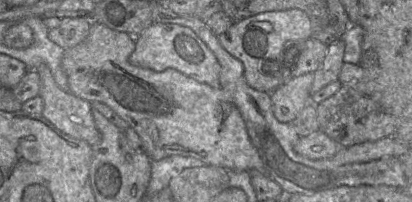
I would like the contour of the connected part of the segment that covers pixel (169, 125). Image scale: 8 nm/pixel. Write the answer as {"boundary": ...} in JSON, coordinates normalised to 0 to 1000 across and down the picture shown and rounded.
{"boundary":[[[223,109],[211,178],[192,218],[155,248],[148,327],[165,391],[167,455],[216,505],[245,505],[265,525],[284,569],[301,589],[318,634],[330,649],[347,703],[350,752],[369,797],[383,797],[415,767],[437,767],[483,787],[498,812],[498,822],[529,822],[541,827],[549,842],[566,847],[638,851],[638,807],[604,688],[587,574],[553,470],[549,470],[529,426],[512,426],[481,406],[420,337],[408,337],[398,351],[374,351],[323,322],[316,312],[313,282],[325,243],[325,178],[318,178],[303,158],[274,149],[238,109]]]}

